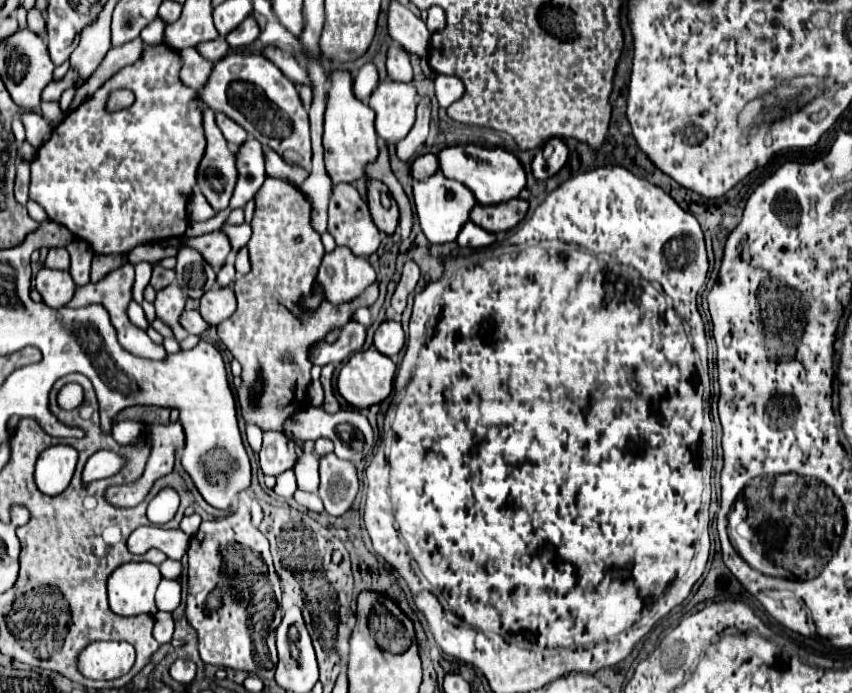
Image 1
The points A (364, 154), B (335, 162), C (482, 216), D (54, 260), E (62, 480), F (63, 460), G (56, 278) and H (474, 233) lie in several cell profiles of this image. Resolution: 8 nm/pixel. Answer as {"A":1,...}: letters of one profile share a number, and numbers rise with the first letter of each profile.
{"A":1,"B":1,"C":2,"D":3,"E":4,"F":4,"G":5,"H":6}

